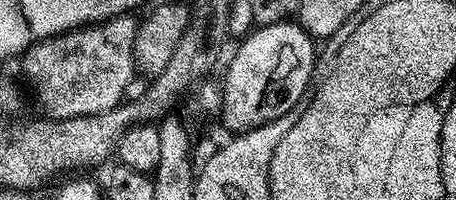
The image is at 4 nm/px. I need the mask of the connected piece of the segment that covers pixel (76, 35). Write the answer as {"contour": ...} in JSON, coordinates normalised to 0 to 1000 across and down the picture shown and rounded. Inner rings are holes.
{"contour":[[[285,80],[243,90],[217,130],[189,130],[83,210],[48,280],[66,400],[107,595],[215,575],[259,530],[296,385],[294,220],[300,115]]]}

